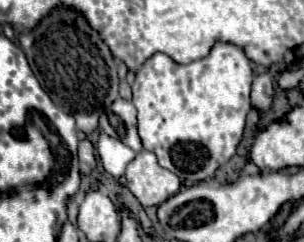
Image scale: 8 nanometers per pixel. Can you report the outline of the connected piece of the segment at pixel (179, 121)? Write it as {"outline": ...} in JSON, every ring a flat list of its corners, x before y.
{"outline":[[215,43,209,51,209,55,195,59,191,63,175,63,165,53,151,55,137,71,133,87,133,105,137,107,137,119,139,119,139,135,143,141,143,147,157,155,159,165,175,173,183,183,193,185,207,177,213,177,213,173,227,163,243,137,245,129,245,117,251,109,249,91,253,81,253,67,247,59,245,51,233,43]]}

